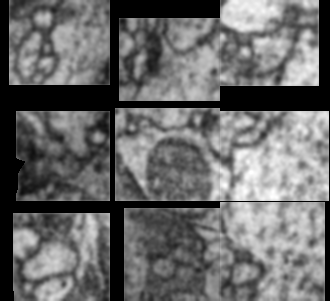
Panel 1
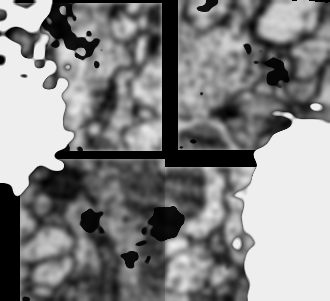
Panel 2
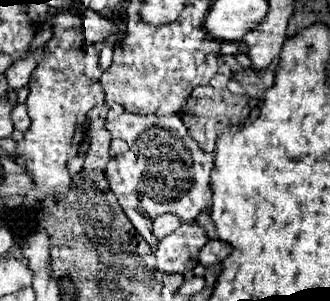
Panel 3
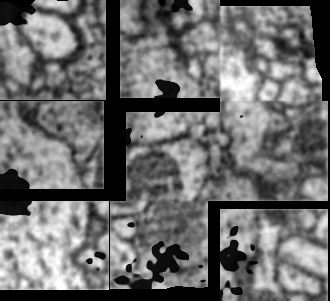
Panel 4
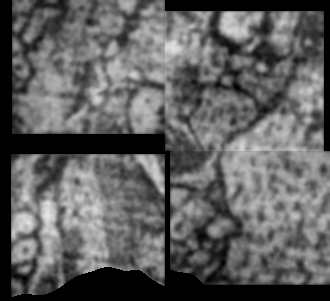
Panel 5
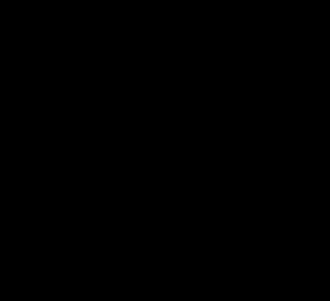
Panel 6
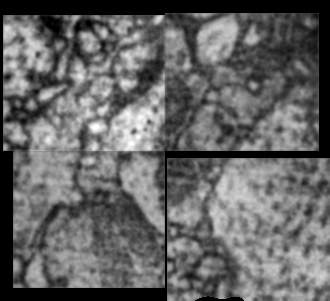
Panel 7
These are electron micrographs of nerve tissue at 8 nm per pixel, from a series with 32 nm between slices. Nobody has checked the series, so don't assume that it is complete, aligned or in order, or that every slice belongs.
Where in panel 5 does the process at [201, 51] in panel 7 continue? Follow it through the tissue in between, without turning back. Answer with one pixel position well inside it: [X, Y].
[243, 18]

